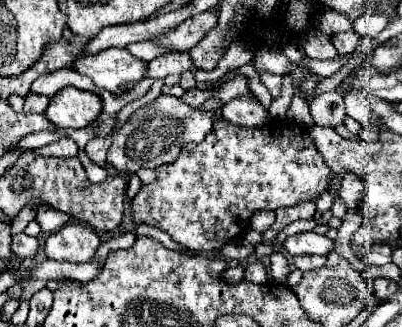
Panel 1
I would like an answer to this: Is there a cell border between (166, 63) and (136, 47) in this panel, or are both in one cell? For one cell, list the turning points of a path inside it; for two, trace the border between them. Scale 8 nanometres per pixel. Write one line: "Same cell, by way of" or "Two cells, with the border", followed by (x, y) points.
Two cells, with the border (149, 61), (154, 60), (155, 58), (157, 58), (157, 56), (160, 56), (161, 54), (170, 51)

